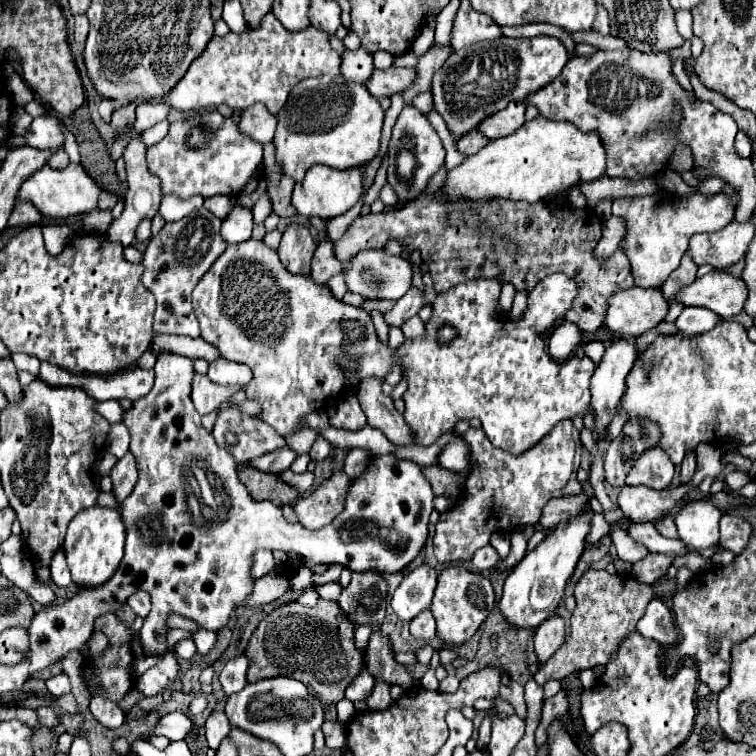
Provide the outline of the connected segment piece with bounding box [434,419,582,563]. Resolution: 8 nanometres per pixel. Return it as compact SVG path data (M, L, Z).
M560 421L556 429L538 441L528 453L510 455L502 449L490 445L482 429L468 429L464 441L470 445L470 473L466 479L466 495L462 495L446 513L440 515L434 535L434 553L440 563L450 561L470 561L472 555L488 545L488 539L494 531L512 531L522 525L536 525L542 513L542 507L560 495L576 495L582 491L577 480L577 468L580 466L580 433L573 422Z

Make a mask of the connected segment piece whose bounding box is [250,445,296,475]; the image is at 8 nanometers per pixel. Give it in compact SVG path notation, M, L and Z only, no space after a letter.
M284 445L284 449L276 449L276 453L266 453L264 457L258 457L256 461L250 461L250 465L260 469L260 471L276 475L276 473L288 469L294 459L296 459L296 451L290 449L288 445Z

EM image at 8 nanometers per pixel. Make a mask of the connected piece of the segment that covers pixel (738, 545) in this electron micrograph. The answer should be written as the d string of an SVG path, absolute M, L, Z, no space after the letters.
M724 513L722 519L720 519L720 541L716 545L712 545L712 549L700 551L700 555L710 559L722 549L730 549L730 551L734 551L738 555L740 549L746 547L748 539L750 539L750 533L752 533L752 529L742 517Z

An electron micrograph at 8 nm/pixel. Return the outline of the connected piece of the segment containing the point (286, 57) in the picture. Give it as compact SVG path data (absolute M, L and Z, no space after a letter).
M268 13L258 29L212 37L204 53L192 61L192 69L188 69L184 79L156 103L162 101L178 111L216 109L220 103L244 111L254 103L264 103L276 115L296 81L320 75L340 75L340 55L330 47L328 35L314 27L292 33Z

